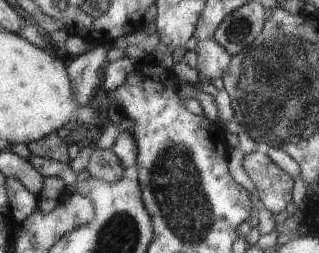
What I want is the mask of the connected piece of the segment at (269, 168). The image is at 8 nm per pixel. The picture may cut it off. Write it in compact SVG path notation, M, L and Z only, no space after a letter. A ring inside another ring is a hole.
M258 151L247 153L242 158L242 166L258 192L261 205L273 215L283 212L293 198L294 178L279 168L268 154Z

